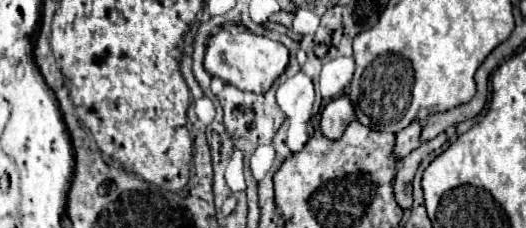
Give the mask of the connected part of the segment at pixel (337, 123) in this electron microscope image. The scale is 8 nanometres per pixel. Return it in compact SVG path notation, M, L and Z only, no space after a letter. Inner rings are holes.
M341 95L323 109L319 127L327 139L339 139L351 121L355 121L355 109L351 105L351 99L347 95Z

